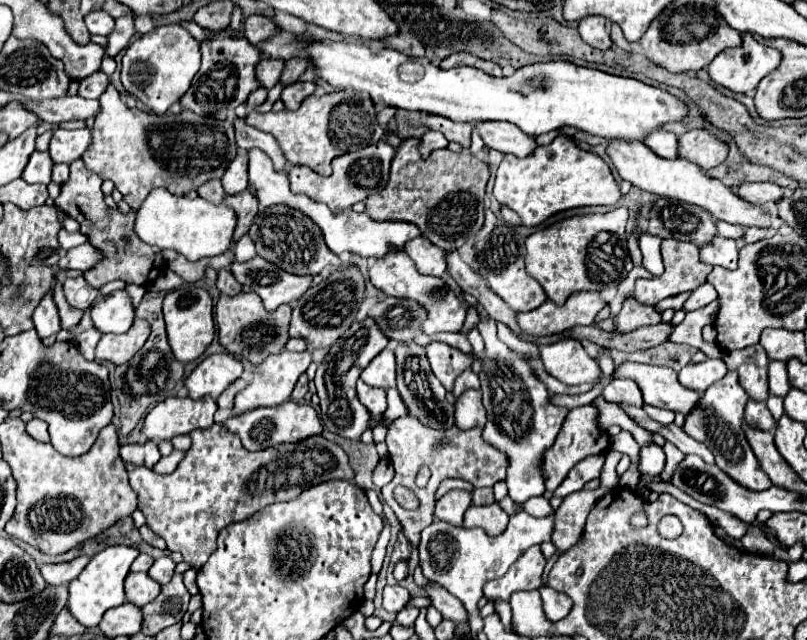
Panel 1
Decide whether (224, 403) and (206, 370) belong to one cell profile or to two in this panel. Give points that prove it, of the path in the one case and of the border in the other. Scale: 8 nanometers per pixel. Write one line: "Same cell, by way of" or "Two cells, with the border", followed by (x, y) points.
Two cells, with the border (216, 400), (233, 381), (244, 376)

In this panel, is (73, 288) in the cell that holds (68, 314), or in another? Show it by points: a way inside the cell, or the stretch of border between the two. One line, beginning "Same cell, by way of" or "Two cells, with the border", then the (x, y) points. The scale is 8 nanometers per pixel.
Two cells, with the border (62, 282), (62, 290), (65, 294), (65, 297), (67, 298), (67, 301), (73, 307), (76, 307), (77, 309), (82, 309), (84, 311)

